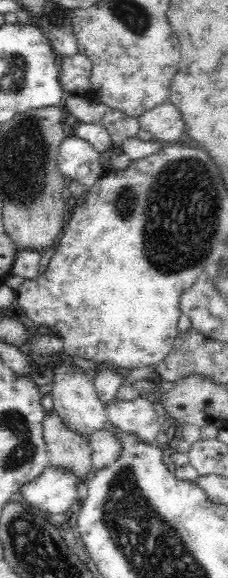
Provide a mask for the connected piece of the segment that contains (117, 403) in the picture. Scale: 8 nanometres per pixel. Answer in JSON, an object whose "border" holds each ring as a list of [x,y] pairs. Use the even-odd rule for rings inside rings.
{"border":[[[140,396],[133,399],[114,398],[105,403],[105,412],[107,420],[120,431],[134,433],[150,444],[156,443],[161,423],[153,401]]]}

